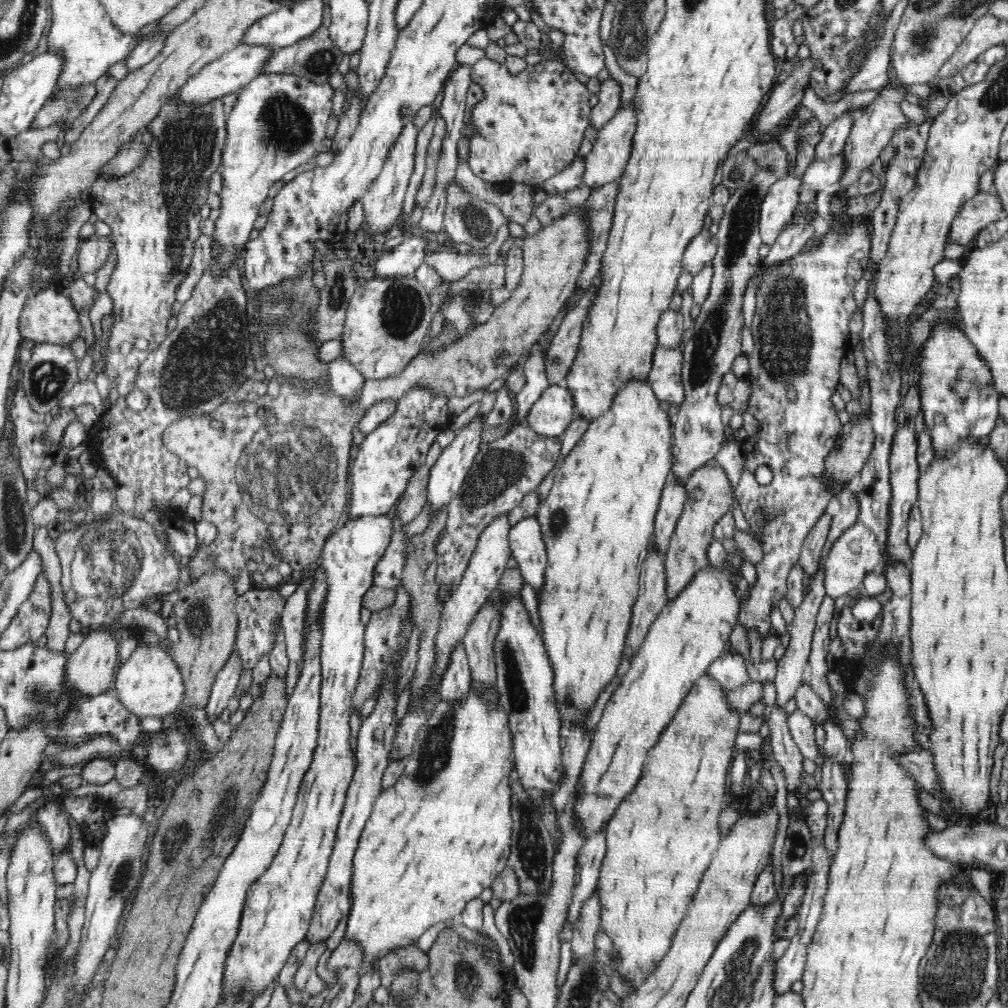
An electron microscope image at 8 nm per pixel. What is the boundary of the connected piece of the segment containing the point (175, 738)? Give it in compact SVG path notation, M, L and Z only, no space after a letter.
M161 730L158 733L143 733L146 737L148 762L156 771L171 772L180 770L188 760L189 745L176 730Z

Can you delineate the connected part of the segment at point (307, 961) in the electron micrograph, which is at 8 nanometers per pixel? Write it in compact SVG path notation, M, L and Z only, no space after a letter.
M326 941L310 946L302 965L294 975L294 987L297 990L308 992L314 996L320 994L325 989L325 982L318 976L316 967L319 958L326 950Z

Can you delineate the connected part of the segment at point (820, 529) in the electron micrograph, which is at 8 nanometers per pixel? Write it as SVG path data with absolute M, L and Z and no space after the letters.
M824 512L823 516L816 522L816 525L806 536L804 545L802 545L800 550L801 553L797 564L799 564L804 571L804 597L806 597L809 592L810 582L812 582L814 574L818 572L820 556L822 556L824 545L827 544L832 520L833 518L829 516L828 513Z

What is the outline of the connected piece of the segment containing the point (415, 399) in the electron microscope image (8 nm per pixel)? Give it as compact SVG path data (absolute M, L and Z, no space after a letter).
M414 387L408 391L396 403L396 410L384 422L381 422L374 430L366 436L357 439L359 449L358 456L350 468L352 478L352 492L350 492L350 504L348 504L348 521L354 521L367 515L381 516L394 510L396 500L405 494L411 478L426 463L428 450L437 439L438 434L449 428L452 419L448 412L448 397L436 395L430 389Z

